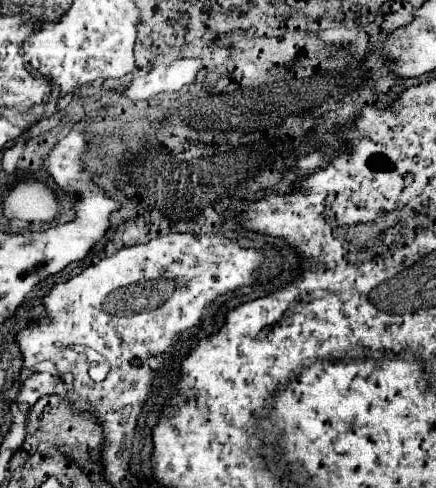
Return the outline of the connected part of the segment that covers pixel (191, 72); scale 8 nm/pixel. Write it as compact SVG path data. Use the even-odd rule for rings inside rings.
M157 56L153 70L147 76L133 78L131 86L119 94L133 102L141 102L151 100L151 96L157 94L179 92L183 86L197 78L201 68L201 58L175 58L171 62L165 62L165 56Z

